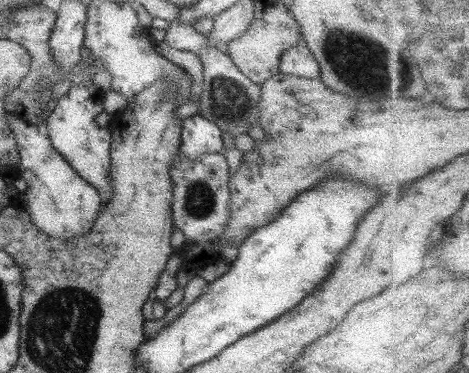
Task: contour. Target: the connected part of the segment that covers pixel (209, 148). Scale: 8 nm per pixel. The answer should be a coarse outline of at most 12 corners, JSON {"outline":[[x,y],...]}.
{"outline":[[197,115],[181,121],[180,152],[187,158],[219,153],[224,135]]}

